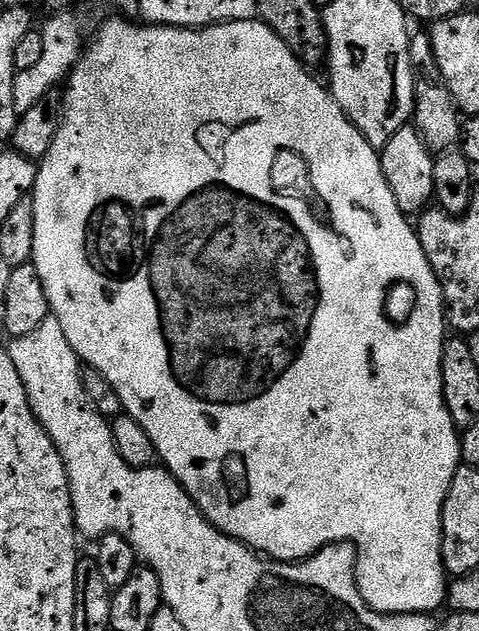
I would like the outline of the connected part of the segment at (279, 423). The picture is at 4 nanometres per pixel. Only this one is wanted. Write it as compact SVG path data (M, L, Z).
M108 16L108 17L112 17L112 18L108 18L108 19L106 19L106 20L105 20L105 22L104 22L104 23L102 23L102 24L101 24L101 26L100 26L100 31L98 31L98 32L97 32L97 34L96 34L96 42L92 42L92 41L89 41L89 42L88 42L88 43L87 43L87 46L86 46L86 49L85 49L85 50L84 50L84 51L83 51L83 53L81 53L81 56L80 56L80 60L79 60L79 62L77 62L77 63L76 63L76 67L74 67L74 69L73 69L73 70L72 70L72 73L71 73L71 74L69 74L69 75L68 75L68 77L67 77L67 79L66 79L66 85L65 85L65 86L64 86L64 87L63 87L63 90L62 90L62 113L61 113L61 116L60 116L60 127L59 127L59 128L58 128L58 136L54 136L54 144L50 144L50 152L46 152L46 156L45 156L45 157L44 157L44 158L42 158L42 159L39 159L39 162L38 162L38 165L39 165L39 167L40 167L40 171L39 171L39 172L38 172L38 176L37 176L37 177L36 177L36 189L35 189L35 190L33 190L33 191L32 191L32 193L31 193L31 195L30 195L30 197L32 197L32 199L33 199L33 200L34 200L34 252L33 252L33 253L32 253L32 261L31 261L31 265L33 265L33 266L35 266L35 267L36 267L36 271L37 271L37 272L38 272L38 276L39 276L39 277L40 277L40 279L41 279L41 280L42 280L42 288L46 288L46 300L47 300L47 301L48 301L48 309L49 309L49 311L50 311L50 314L51 314L51 317L54 317L54 318L56 318L56 319L57 319L57 320L58 320L58 324L62 324L62 332L66 332L66 340L70 340L70 348L74 348L74 352L75 352L75 353L76 353L76 355L77 355L77 356L79 356L79 358L80 358L80 361L81 361L81 363L83 363L83 365L84 365L84 366L92 366L92 367L94 367L94 369L96 369L96 370L97 370L97 371L98 371L98 372L102 372L102 376L106 376L106 380L110 380L110 388L114 388L114 392L118 392L118 400L122 400L122 404L123 404L123 405L124 405L124 409L123 409L123 413L125 413L125 414L128 414L128 415L130 415L130 417L132 417L132 418L133 418L133 419L134 419L134 420L138 420L138 424L142 424L142 428L146 428L146 433L147 433L147 434L149 434L149 435L150 435L150 440L154 440L154 448L155 448L155 449L156 449L156 456L157 456L157 459L159 459L159 461L160 461L160 462L161 462L161 463L162 463L162 466L163 466L163 469L165 469L165 470L167 470L167 471L168 471L168 473L169 473L169 474L171 474L171 475L172 475L172 477L173 477L173 478L177 478L177 480L178 480L178 481L179 481L179 482L180 482L180 486L181 486L181 487L182 487L182 489L184 489L184 490L185 490L185 491L186 491L186 492L187 492L187 493L188 493L188 494L189 494L189 496L191 496L191 498L192 498L192 499L193 499L193 500L194 500L194 504L195 504L195 505L196 505L196 506L197 506L197 508L199 508L199 510L200 510L200 511L202 511L202 513L204 513L204 519L205 519L205 520L207 520L207 521L208 521L208 523L210 523L210 524L211 524L211 525L212 525L212 526L213 526L213 527L214 527L214 528L218 528L218 529L219 529L219 530L221 530L221 531L222 531L222 532L223 532L223 533L224 533L224 534L225 534L225 535L226 535L226 536L230 536L230 537L231 537L231 538L233 538L233 539L234 539L234 540L238 540L238 541L239 541L239 542L240 542L240 543L241 543L241 544L243 544L243 545L244 545L244 546L248 546L248 547L249 547L249 548L250 548L250 549L252 549L252 550L254 550L254 551L256 551L256 553L257 553L257 554L259 554L259 555L261 555L261 556L263 556L263 557L264 557L264 558L265 558L265 559L268 559L268 560L271 560L271 561L273 561L273 562L303 562L303 561L304 561L304 559L305 559L305 558L309 558L309 557L310 557L310 556L314 556L314 555L315 555L315 554L317 554L317 553L318 553L318 551L319 551L319 550L321 550L321 549L322 549L322 548L323 548L323 547L324 547L324 546L333 546L333 545L334 545L334 544L335 544L335 542L350 542L350 543L352 543L352 545L353 545L353 546L355 546L355 548L356 548L356 583L357 583L357 584L358 584L358 588L359 588L359 589L360 589L360 595L361 595L361 596L362 596L362 600L366 600L366 604L367 604L367 605L368 605L368 606L369 606L369 607L370 607L370 608L374 608L374 609L375 609L375 610L376 610L376 611L377 611L377 612L378 612L378 613L379 613L379 614L432 614L432 613L433 613L433 612L436 612L436 609L438 609L438 608L439 608L439 606L441 606L441 607L443 607L443 606L444 606L444 605L445 605L445 602L446 602L446 599L447 599L447 597L448 597L448 584L449 584L449 581L450 581L450 578L449 578L449 575L448 575L448 574L447 574L447 573L446 573L446 571L445 571L445 569L444 569L444 561L443 561L443 560L442 560L442 508L443 508L443 507L444 507L444 501L445 501L445 500L446 500L446 496L447 496L447 495L448 495L448 489L449 489L449 488L450 488L450 484L451 484L451 483L452 483L452 481L453 481L453 480L454 480L454 476L455 476L455 475L456 475L456 469L457 469L457 468L459 468L459 466L460 466L460 465L462 465L462 459L461 459L461 456L460 456L460 434L459 434L459 433L458 433L458 431L457 431L457 429L456 429L456 425L455 425L455 424L454 424L454 420L450 420L450 412L449 412L449 411L448 411L448 409L447 409L447 408L446 408L446 404L445 404L445 403L444 403L444 397L443 397L443 396L442 396L442 348L443 348L443 347L444 347L444 343L445 343L445 341L446 341L446 333L445 333L445 334L444 334L444 330L445 330L445 331L446 331L446 319L445 319L445 316L444 316L444 297L443 297L443 296L442 296L442 288L441 288L441 286L440 286L440 285L439 285L439 284L438 284L438 280L437 280L437 279L436 279L436 274L435 274L435 273L434 273L434 272L433 272L433 270L432 270L432 269L431 269L431 268L430 268L430 260L426 260L426 256L425 256L425 255L424 255L424 253L423 253L423 252L422 252L422 244L421 244L421 243L420 243L420 241L419 241L419 240L418 240L418 236L417 236L417 235L416 235L416 226L415 226L415 225L413 225L413 223L411 223L411 224L410 224L410 223L408 223L408 222L411 222L411 221L410 221L410 218L409 218L409 215L406 215L406 214L404 214L404 213L403 213L403 212L402 212L402 208L398 208L398 203L396 203L396 202L395 202L395 201L394 201L394 196L393 196L393 195L392 195L392 193L390 193L390 184L386 184L386 176L382 176L382 168L381 168L381 167L380 167L380 156L379 156L379 153L378 153L378 150L377 150L377 147L374 147L374 146L372 146L372 145L370 145L370 143L368 143L368 141L367 141L367 140L366 140L366 136L362 136L362 132L358 132L358 128L354 128L354 124L353 124L353 123L352 123L352 122L351 122L351 120L350 120L350 119L348 119L348 117L347 117L347 116L346 116L346 112L342 112L342 108L338 108L338 104L337 104L337 103L336 103L336 102L335 102L335 100L333 100L333 99L332 99L332 92L331 92L331 89L329 89L329 87L328 87L328 86L327 86L327 85L325 85L325 83L324 83L324 82L323 82L323 81L320 81L320 82L321 82L321 83L320 83L320 82L315 82L315 80L314 80L314 79L312 79L312 78L311 78L311 76L310 76L310 75L308 75L308 74L311 74L311 73L310 73L310 70L309 70L309 67L307 67L307 66L305 66L305 65L304 65L304 63L303 63L303 62L301 62L301 61L300 61L300 59L299 59L299 58L297 58L297 56L296 56L296 54L295 54L295 53L294 53L294 52L290 52L290 48L286 48L286 44L285 44L285 43L284 43L284 42L283 42L283 40L282 40L282 39L280 39L280 38L279 38L279 37L278 37L278 36L277 36L277 34L275 34L275 32L273 32L273 31L272 31L272 30L271 30L271 28L269 28L269 27L268 27L268 26L267 26L267 25L266 25L266 23L265 23L265 22L262 22L262 21L259 21L259 20L253 20L253 21L250 21L250 22L219 22L219 24L217 24L217 26L205 26L205 27L203 27L203 28L201 28L201 29L198 29L198 30L187 30L187 29L186 29L186 28L178 28L178 27L177 27L177 26L150 26L150 25L147 25L147 24L141 24L141 23L140 23L140 22L139 22L139 21L136 21L136 20L129 20L129 19L128 19L128 18L127 18L127 17L124 17L124 16Z

